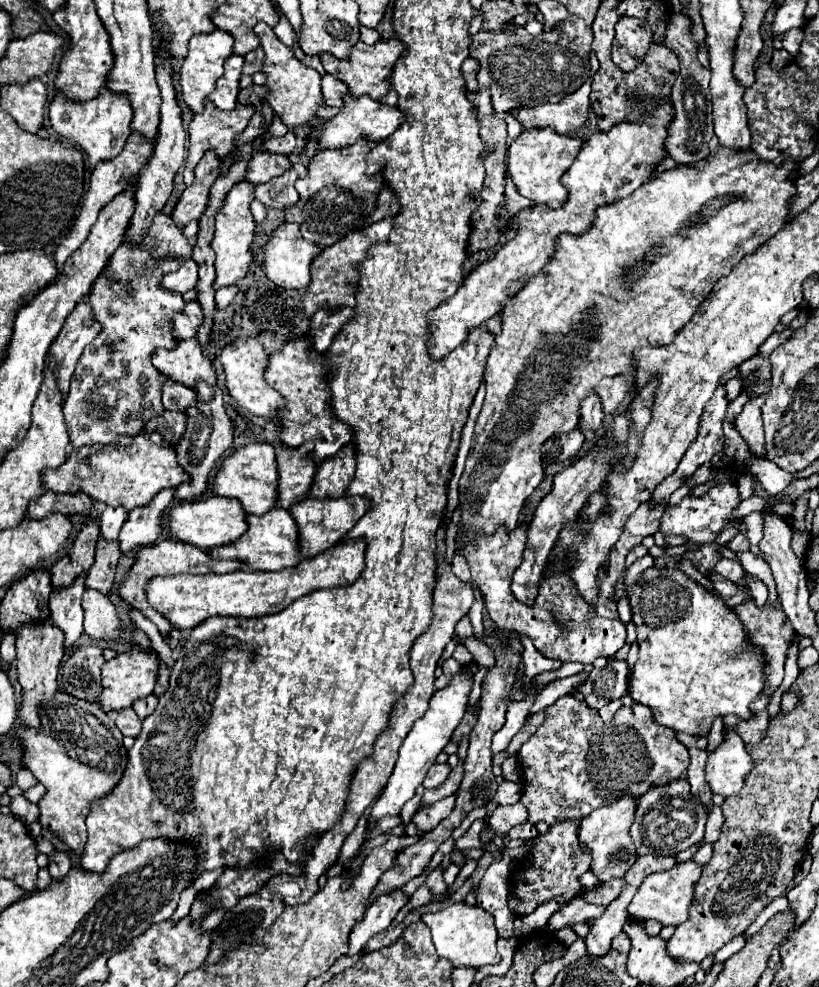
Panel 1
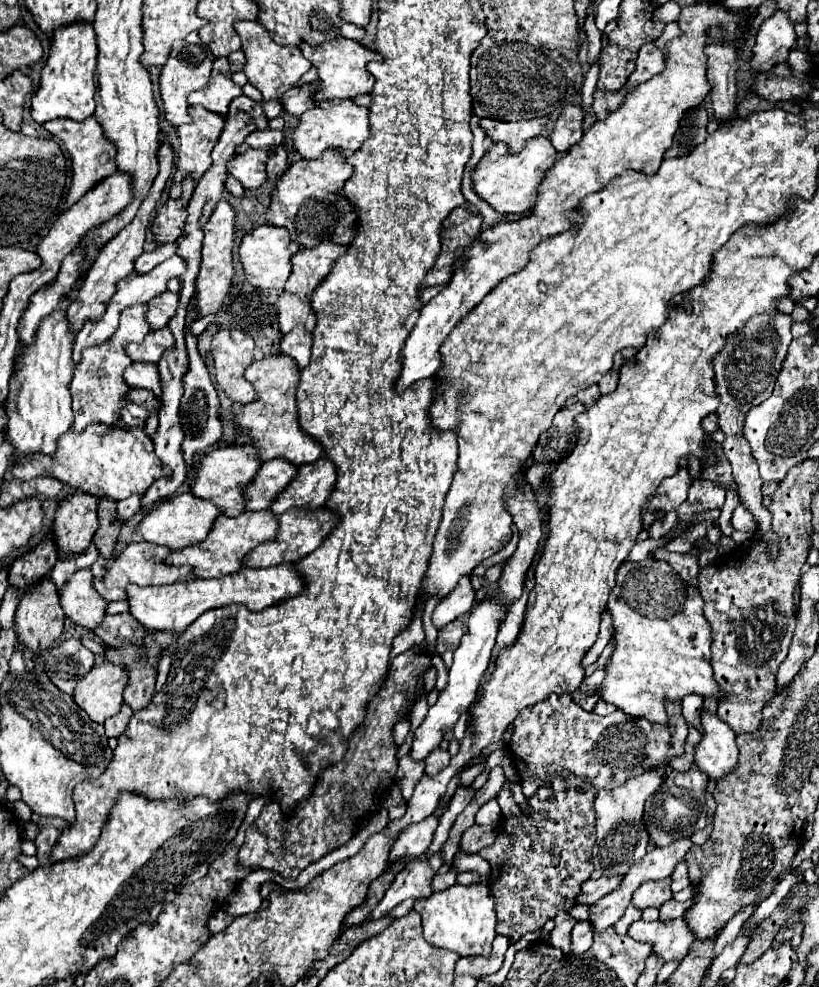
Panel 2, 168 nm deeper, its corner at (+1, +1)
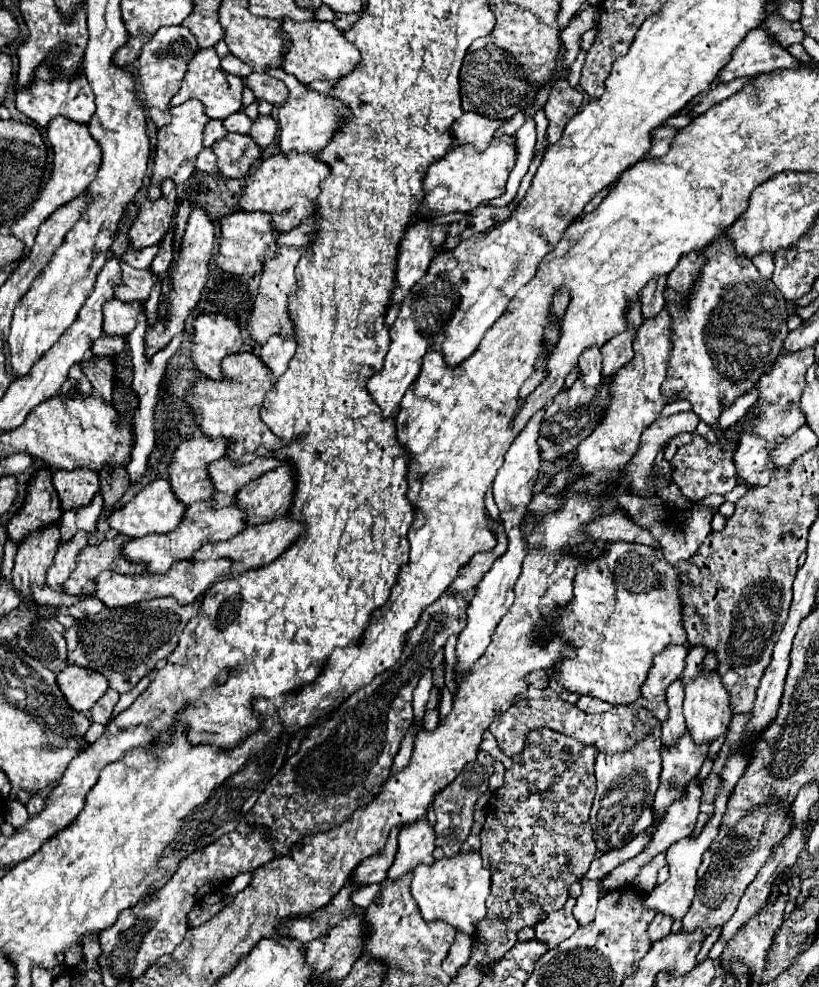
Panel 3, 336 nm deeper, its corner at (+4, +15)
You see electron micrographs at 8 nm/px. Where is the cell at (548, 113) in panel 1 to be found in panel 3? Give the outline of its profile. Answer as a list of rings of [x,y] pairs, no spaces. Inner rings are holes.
[[[466,111],[454,125],[452,125],[452,133],[456,131],[456,145],[476,145],[476,149],[486,149],[490,145],[490,141],[496,137],[496,131],[506,125],[508,119],[488,119],[482,117],[478,113]]]

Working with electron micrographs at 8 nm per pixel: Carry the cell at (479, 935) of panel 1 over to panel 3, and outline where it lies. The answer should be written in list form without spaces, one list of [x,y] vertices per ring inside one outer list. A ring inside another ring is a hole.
[[[458,853],[456,857],[444,857],[444,859],[436,861],[434,865],[418,865],[414,871],[410,891],[420,907],[424,921],[444,921],[444,923],[456,927],[458,931],[474,937],[476,923],[482,921],[486,915],[486,899],[490,895],[490,871],[484,869],[480,853],[466,853],[466,855]]]

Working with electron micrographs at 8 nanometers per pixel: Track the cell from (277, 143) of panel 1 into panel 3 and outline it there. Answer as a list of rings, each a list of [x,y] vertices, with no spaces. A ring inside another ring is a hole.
[[[244,111],[232,113],[232,117],[226,117],[226,119],[224,119],[224,127],[226,127],[230,133],[242,133],[242,135],[248,135],[248,133],[250,133],[252,123],[254,123],[254,119],[250,119]]]

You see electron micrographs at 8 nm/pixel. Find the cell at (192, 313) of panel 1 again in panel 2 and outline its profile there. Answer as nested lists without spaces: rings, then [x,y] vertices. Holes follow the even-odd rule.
[[[163,291],[163,295],[151,299],[147,309],[147,323],[151,323],[151,329],[163,329],[167,327],[169,319],[175,315],[175,309],[179,305],[179,295],[171,291]]]

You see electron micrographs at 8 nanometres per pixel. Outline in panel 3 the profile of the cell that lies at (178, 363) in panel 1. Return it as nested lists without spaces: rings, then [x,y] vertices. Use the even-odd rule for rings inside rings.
[[[120,299],[108,301],[108,305],[104,305],[104,335],[108,337],[130,335],[142,311],[144,311],[142,305],[128,305],[122,303]]]

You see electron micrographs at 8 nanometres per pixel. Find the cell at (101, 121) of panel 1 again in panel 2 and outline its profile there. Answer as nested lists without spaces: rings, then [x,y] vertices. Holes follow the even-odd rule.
[[[89,117],[81,123],[77,121],[71,121],[71,119],[53,119],[53,121],[47,121],[43,125],[53,137],[57,137],[65,149],[69,151],[69,157],[71,157],[71,171],[73,171],[73,179],[71,179],[71,187],[69,187],[69,193],[67,193],[67,199],[63,201],[63,207],[59,207],[59,211],[67,211],[73,203],[77,203],[87,191],[91,191],[99,181],[107,179],[109,175],[113,175],[117,171],[117,165],[115,165],[115,145],[109,143],[103,133],[101,133],[101,127],[99,123],[95,121],[95,117]]]

